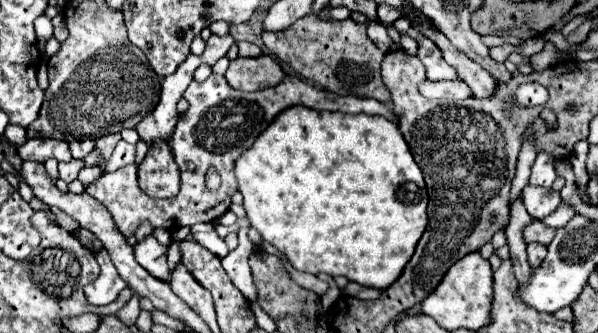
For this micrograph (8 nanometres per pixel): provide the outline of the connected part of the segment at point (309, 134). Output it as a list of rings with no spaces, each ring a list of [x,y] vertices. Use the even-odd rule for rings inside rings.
[[[302,105],[288,108],[288,112],[282,112],[276,116],[276,120],[256,138],[256,144],[236,160],[236,178],[238,178],[238,190],[244,196],[244,210],[250,226],[254,226],[262,240],[270,242],[276,246],[288,262],[300,270],[300,272],[310,272],[310,274],[328,274],[328,276],[346,276],[352,282],[358,282],[362,286],[374,286],[374,288],[388,288],[404,270],[408,260],[414,254],[414,248],[428,224],[428,194],[426,194],[426,184],[422,178],[422,170],[414,162],[410,148],[406,140],[402,138],[398,126],[390,122],[384,116],[368,116],[368,114],[336,114],[336,112],[316,112]]]

